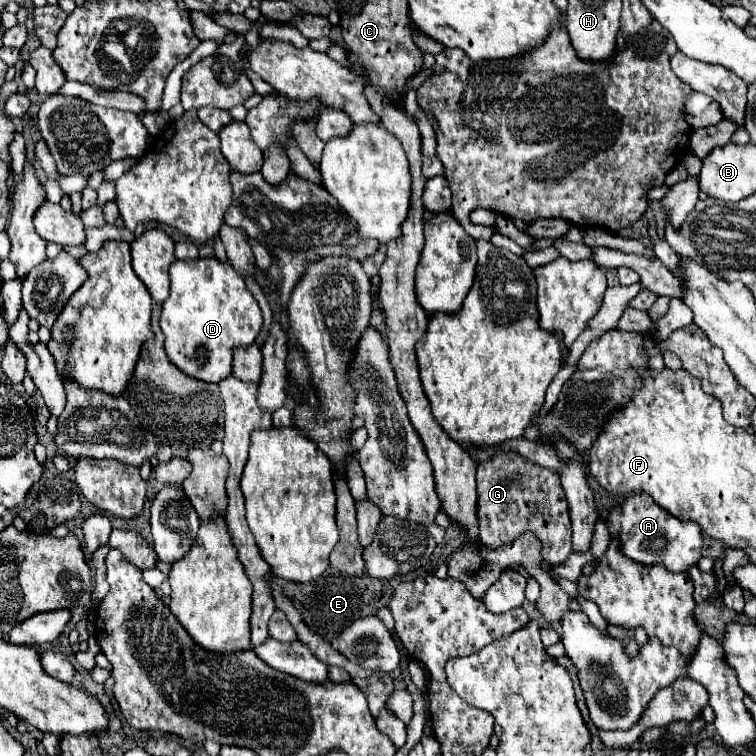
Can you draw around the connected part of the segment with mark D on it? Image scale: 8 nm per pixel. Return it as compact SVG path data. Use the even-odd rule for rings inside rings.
M215 257L175 261L169 275L171 295L163 303L159 321L165 335L165 353L175 367L193 379L219 383L231 373L233 347L251 345L259 335L263 327L261 309L235 269Z

